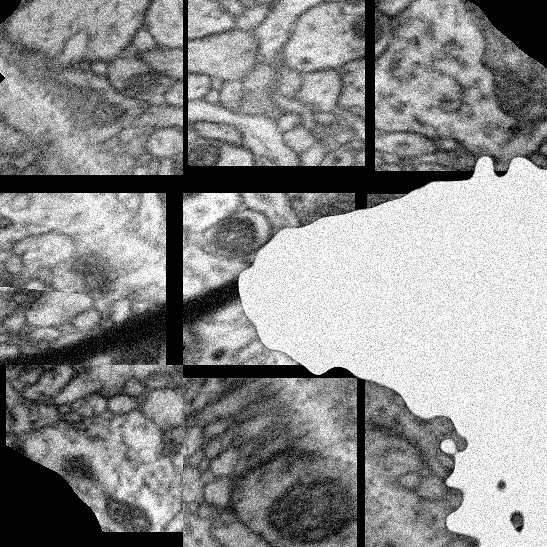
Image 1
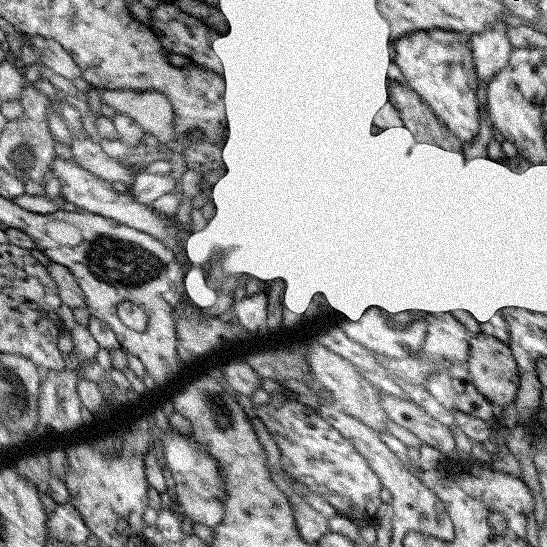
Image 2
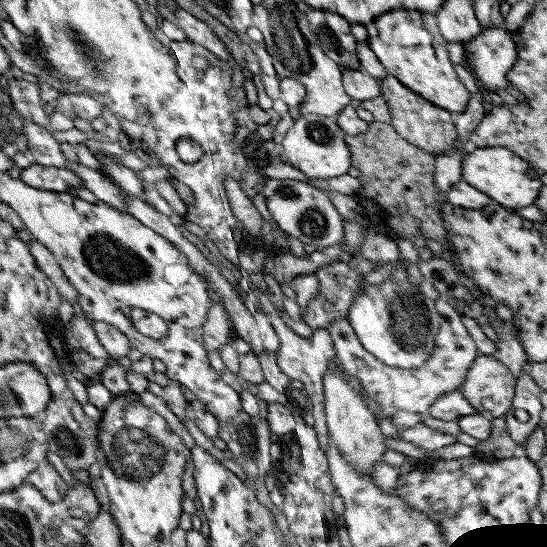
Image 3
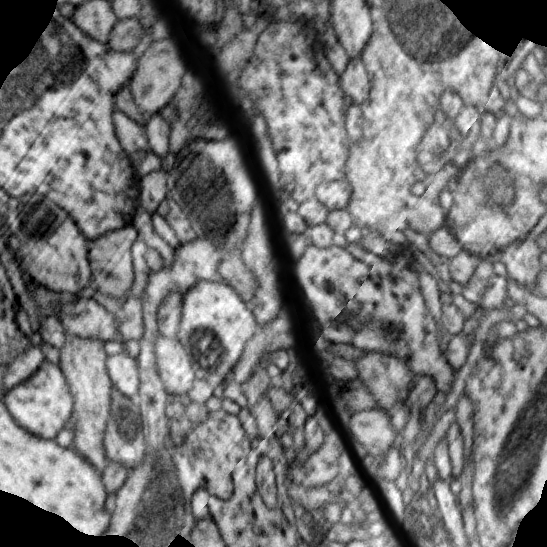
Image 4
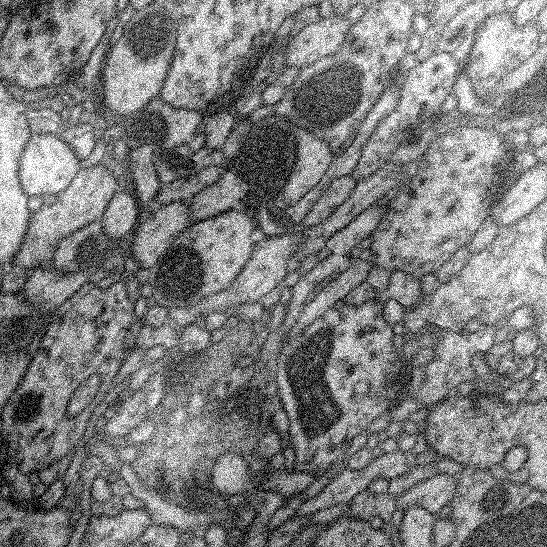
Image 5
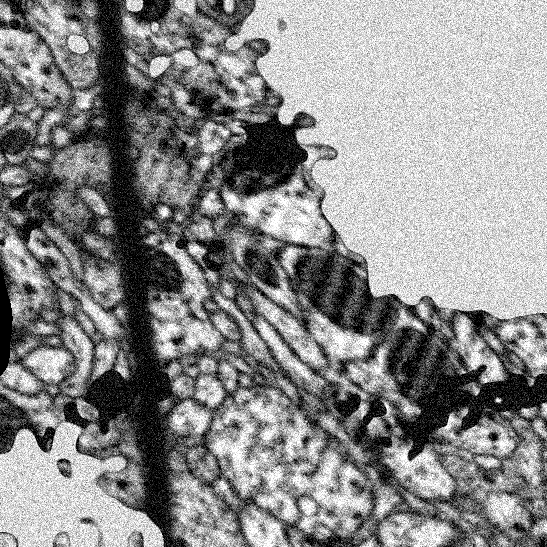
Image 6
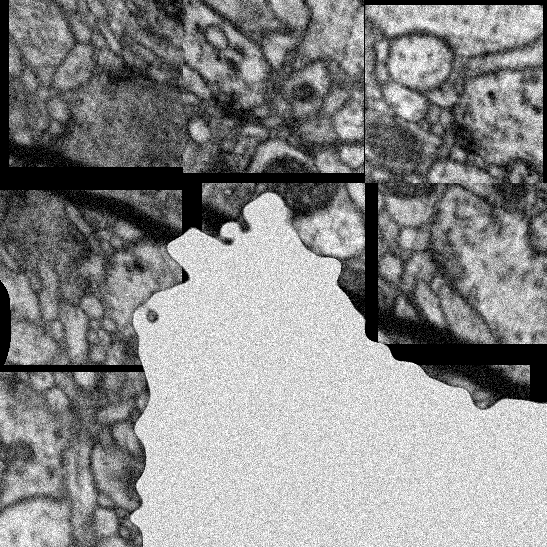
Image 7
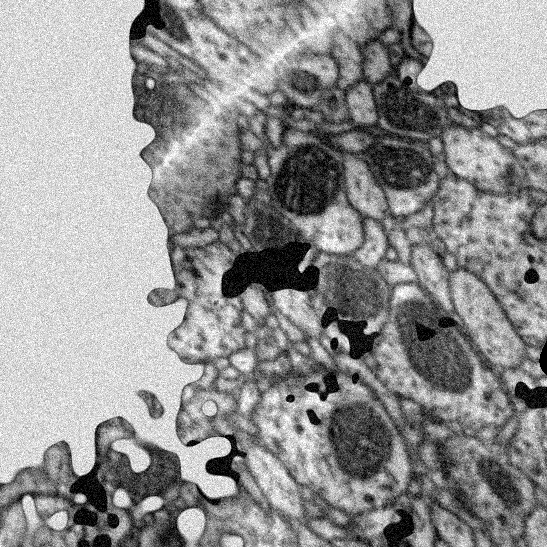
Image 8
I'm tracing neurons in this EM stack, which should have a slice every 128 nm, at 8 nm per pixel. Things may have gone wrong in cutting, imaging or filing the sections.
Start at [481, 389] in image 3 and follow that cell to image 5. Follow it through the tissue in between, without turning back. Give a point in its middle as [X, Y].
[323, 38]

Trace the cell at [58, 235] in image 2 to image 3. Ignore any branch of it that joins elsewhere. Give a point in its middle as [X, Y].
[115, 261]

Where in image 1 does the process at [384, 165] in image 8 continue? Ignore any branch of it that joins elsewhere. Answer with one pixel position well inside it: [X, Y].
[320, 90]

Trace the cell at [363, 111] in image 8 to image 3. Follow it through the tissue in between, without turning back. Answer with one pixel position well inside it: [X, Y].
[362, 87]

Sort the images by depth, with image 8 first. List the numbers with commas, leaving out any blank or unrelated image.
8, 7, 6, 5, 4, 1, 2, 3

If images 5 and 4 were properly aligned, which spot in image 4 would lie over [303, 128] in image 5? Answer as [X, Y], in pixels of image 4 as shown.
[211, 154]

